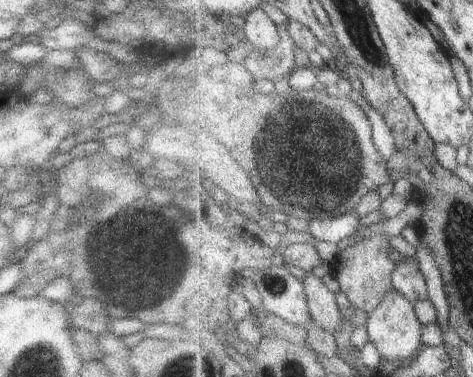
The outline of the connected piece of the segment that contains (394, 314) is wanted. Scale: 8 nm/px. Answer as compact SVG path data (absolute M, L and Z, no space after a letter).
M388 291L382 302L367 317L366 329L368 339L379 348L383 361L401 360L417 355L416 351L423 348L423 324L416 314L414 303L400 291Z

